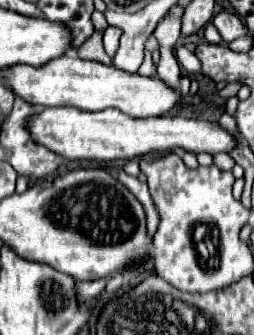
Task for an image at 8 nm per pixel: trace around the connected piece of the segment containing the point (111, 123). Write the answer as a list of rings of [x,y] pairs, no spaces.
[[[43,108],[43,112],[33,114],[25,122],[31,138],[53,150],[67,160],[131,160],[135,156],[183,148],[187,152],[229,152],[235,146],[231,134],[227,134],[219,124],[185,118],[185,116],[159,116],[159,118],[131,118],[119,110],[103,112],[83,112],[77,108]]]

